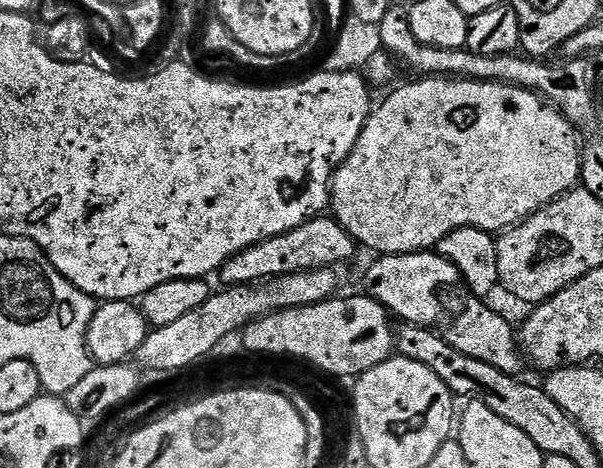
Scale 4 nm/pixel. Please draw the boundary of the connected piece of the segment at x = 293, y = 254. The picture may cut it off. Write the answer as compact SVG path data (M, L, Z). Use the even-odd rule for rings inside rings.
M324 214L297 226L297 230L289 230L285 234L279 234L277 238L269 238L265 242L249 246L236 256L230 256L219 267L217 279L223 286L257 284L264 280L273 280L277 276L301 274L309 270L338 269L339 264L347 264L354 258L355 251L355 239L334 218Z

